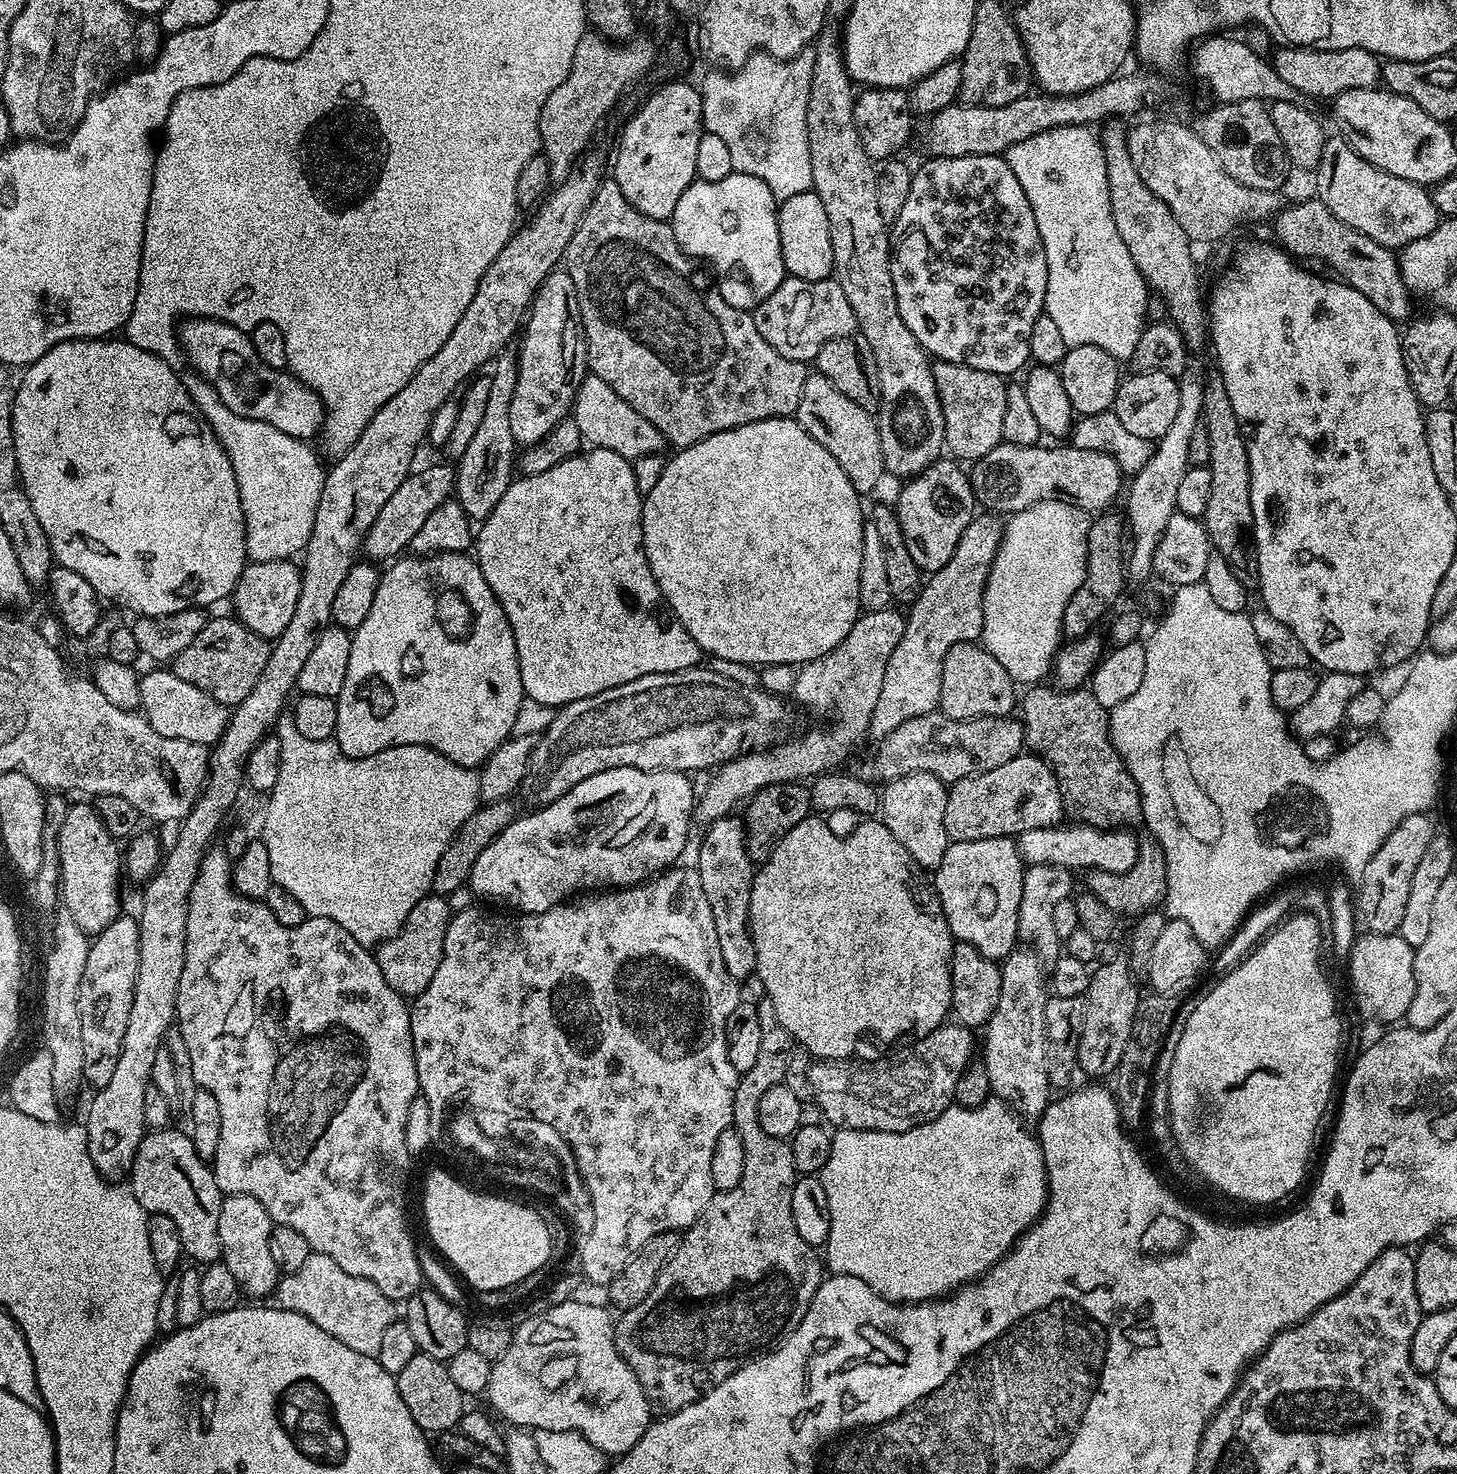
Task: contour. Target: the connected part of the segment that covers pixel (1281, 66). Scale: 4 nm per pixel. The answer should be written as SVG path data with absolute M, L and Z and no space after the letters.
M1280 46L1275 49L1276 57L1270 63L1276 68L1282 82L1294 86L1301 97L1322 96L1326 100L1335 98L1346 90L1366 90L1375 88L1382 80L1382 60L1372 52L1361 48L1350 50L1318 50L1317 48L1289 48Z

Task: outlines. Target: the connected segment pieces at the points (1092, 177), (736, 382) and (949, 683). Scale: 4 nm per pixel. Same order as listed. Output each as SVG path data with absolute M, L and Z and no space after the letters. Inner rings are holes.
M1088 126L1052 128L1049 132L1034 134L1024 142L1010 146L1006 159L1010 170L1014 170L1014 178L1018 178L1018 186L1026 190L1030 210L1034 210L1034 222L1038 222L1042 246L1046 250L1048 277L1044 312L1054 318L1058 331L1069 346L1098 346L1118 362L1131 361L1132 355L1136 353L1138 338L1142 338L1144 333L1146 321L1163 321L1166 309L1159 298L1152 298L1148 304L1148 283L1134 264L1134 258L1130 258L1126 242L1122 242L1118 235L1118 226L1114 226L1114 214L1110 210L1110 186L1106 178L1106 158L1099 135Z
M608 178L601 183L600 189L594 194L594 202L586 210L582 222L578 222L578 230L574 230L574 238L570 238L570 246L564 251L563 267L574 278L574 290L578 290L578 306L584 323L584 337L588 343L588 366L591 375L597 376L622 398L642 418L647 418L651 424L658 426L658 430L664 435L673 449L689 448L694 442L706 438L710 434L718 434L722 430L730 430L738 426L746 426L750 422L762 422L770 418L795 417L798 410L798 402L802 398L802 386L806 386L806 378L810 374L810 368L805 361L782 358L762 334L758 334L758 326L754 326L754 318L751 311L735 308L722 298L719 287L714 283L713 277L707 271L703 272L701 265L691 256L687 256L678 246L678 238L674 238L674 230L671 223L658 218L650 218L642 214L642 210L634 210L630 202L618 190L616 181Z
M979 643L956 644L950 650L950 654L946 654L946 658L942 662L942 694L939 707L939 711L943 712L945 716L952 720L973 720L983 716L1012 716L1014 712L1012 707L1015 704L1017 707L1017 685L1013 684L1010 674L1006 674L1006 670L1002 670L1002 662L998 662L998 658L994 658L994 654L990 654Z

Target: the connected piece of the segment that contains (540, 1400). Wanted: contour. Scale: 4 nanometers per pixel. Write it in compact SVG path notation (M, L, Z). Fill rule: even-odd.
M573 1298L519 1324L512 1333L510 1350L506 1350L506 1354L502 1354L492 1366L486 1393L486 1399L492 1403L491 1411L501 1421L509 1420L509 1425L525 1430L580 1432L598 1450L612 1458L629 1452L648 1429L654 1412L634 1370L630 1370L618 1350L614 1316L605 1308L583 1304L580 1298Z

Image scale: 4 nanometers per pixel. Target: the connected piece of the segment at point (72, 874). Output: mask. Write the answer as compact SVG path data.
M73 803L68 809L66 819L60 827L60 833L56 835L56 853L60 855L60 894L62 897L63 911L74 918L74 922L86 933L95 934L106 930L110 922L121 915L120 908L120 874L122 876L122 848L118 845L117 837L106 830L102 818L96 812L95 807L89 804Z

